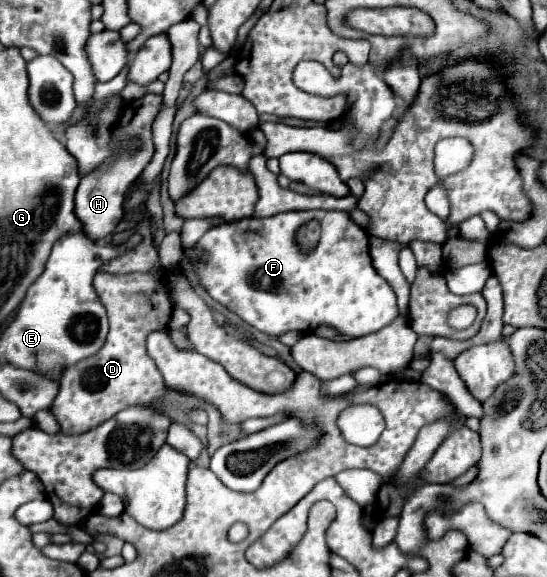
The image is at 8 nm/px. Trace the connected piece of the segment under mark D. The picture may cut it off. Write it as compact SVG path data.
M94 275L94 289L100 297L100 303L108 311L110 331L104 347L66 367L60 377L60 393L52 403L52 415L62 427L62 433L84 433L114 417L128 405L152 405L154 399L162 398L166 393L164 379L156 369L154 361L146 353L146 337L156 330L166 331L172 341L182 349L192 349L190 341L180 329L169 326L172 301L168 299L168 289L164 281L156 275Z

